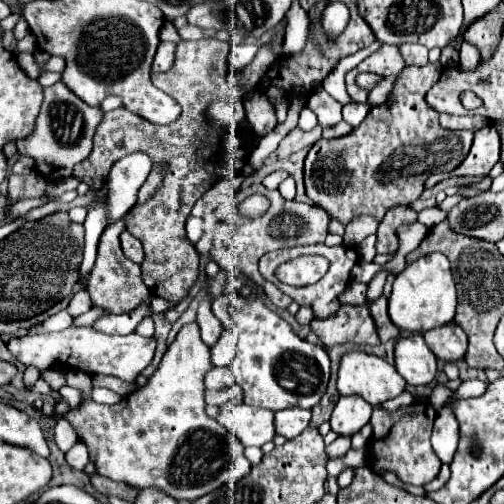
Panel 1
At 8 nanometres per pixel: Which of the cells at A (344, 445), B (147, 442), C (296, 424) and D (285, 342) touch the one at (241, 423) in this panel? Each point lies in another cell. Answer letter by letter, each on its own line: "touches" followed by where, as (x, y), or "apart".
A: apart
B: touches (229, 431)
C: touches (273, 422)
D: touches (259, 407)

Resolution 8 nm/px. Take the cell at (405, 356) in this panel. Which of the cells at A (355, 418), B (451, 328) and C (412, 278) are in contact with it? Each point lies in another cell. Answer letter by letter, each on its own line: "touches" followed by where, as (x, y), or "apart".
A: apart
B: touches (428, 347)
C: touches (413, 333)

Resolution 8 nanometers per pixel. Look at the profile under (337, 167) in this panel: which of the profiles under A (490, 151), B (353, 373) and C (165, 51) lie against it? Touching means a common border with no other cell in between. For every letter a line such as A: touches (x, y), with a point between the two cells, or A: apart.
A: touches (467, 154)
B: apart
C: apart

